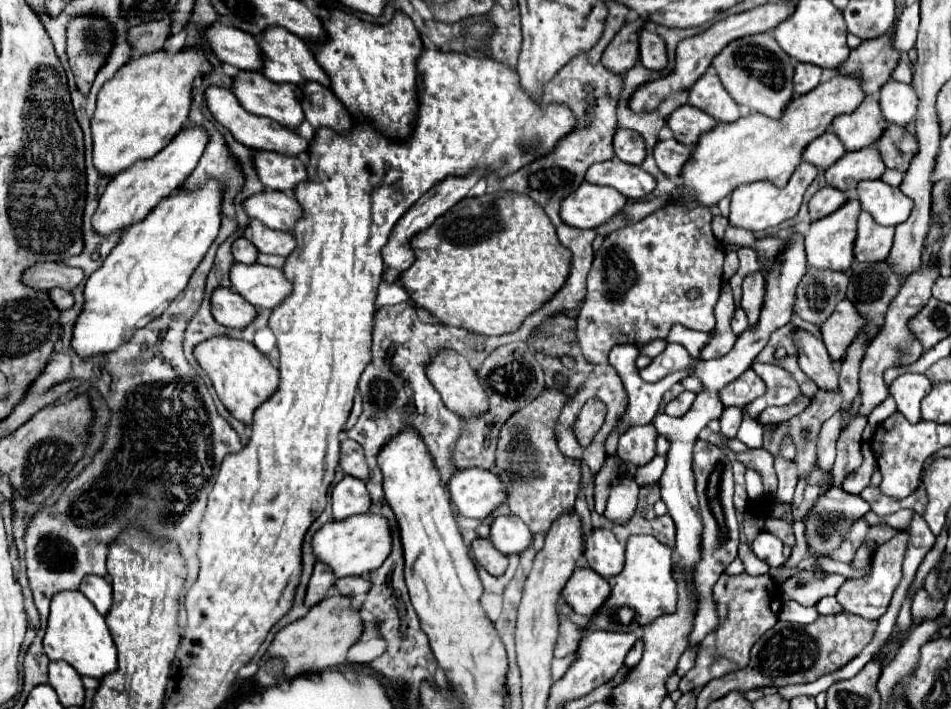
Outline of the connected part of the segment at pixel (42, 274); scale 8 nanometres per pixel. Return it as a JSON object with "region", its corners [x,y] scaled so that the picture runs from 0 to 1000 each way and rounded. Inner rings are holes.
{"region":[[[38,371],[23,385],[23,399],[34,408],[65,405],[69,410],[78,408],[88,394],[86,379],[69,377],[65,371]]]}

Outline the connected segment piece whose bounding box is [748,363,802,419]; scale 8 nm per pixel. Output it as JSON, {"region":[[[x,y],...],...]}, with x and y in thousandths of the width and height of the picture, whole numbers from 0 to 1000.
{"region":[[[793,512],[791,520],[805,537],[808,551],[805,551],[805,557],[793,563],[787,571],[789,588],[795,591],[799,585],[799,580],[810,571],[831,571],[843,557],[841,543],[833,532],[833,526],[826,523],[824,518],[814,515],[814,512]]]}

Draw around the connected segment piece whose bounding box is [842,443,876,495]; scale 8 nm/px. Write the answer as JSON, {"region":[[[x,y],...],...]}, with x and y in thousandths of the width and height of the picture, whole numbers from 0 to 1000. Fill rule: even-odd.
{"region":[[[909,625],[906,636],[911,636],[909,653],[906,653],[900,664],[892,667],[892,670],[887,673],[887,678],[885,678],[885,687],[890,690],[890,695],[898,695],[898,698],[902,698],[909,687],[915,684],[915,673],[917,673],[921,647],[919,647],[919,639],[915,636],[915,628],[913,628],[913,625]]]}

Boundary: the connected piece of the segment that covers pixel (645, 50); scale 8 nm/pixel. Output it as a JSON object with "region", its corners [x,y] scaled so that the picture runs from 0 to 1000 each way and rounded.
{"region":[[[673,41],[673,86],[681,94],[681,97],[698,97],[700,94],[700,69],[698,69],[698,58],[681,44],[681,41]]]}

